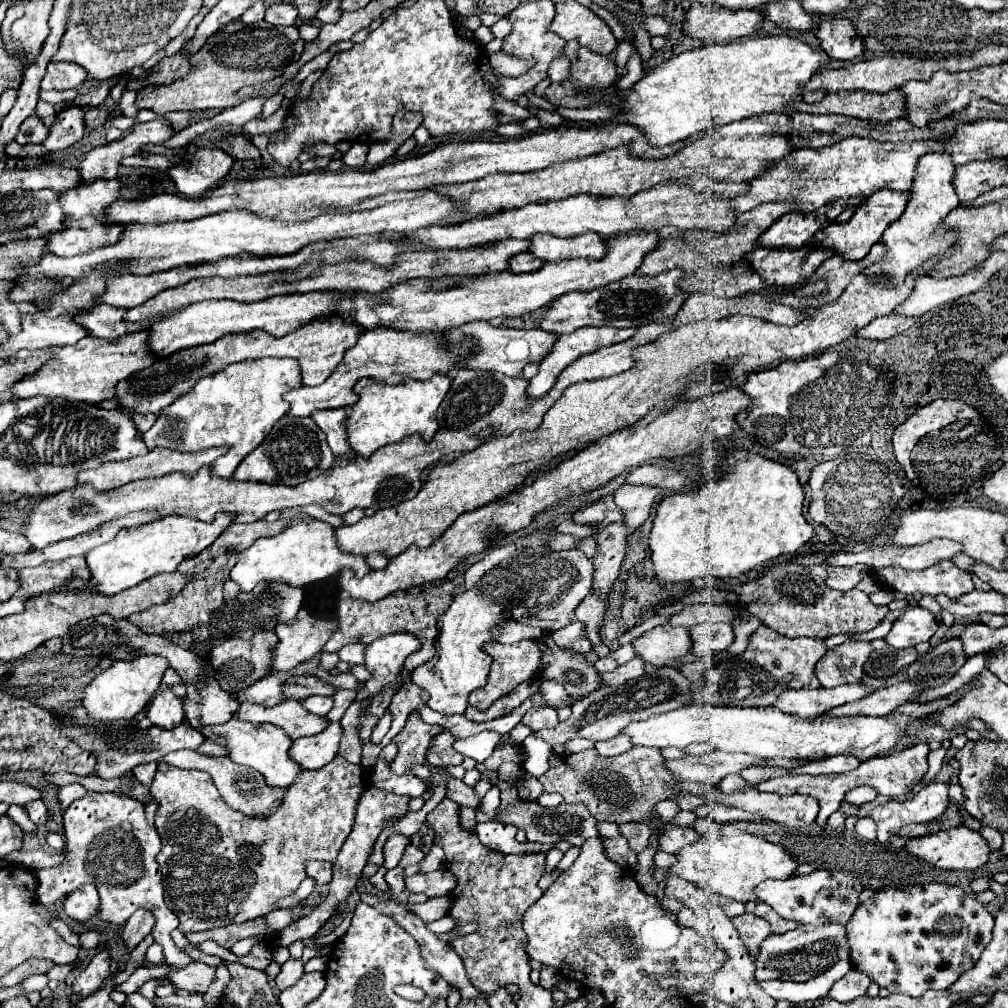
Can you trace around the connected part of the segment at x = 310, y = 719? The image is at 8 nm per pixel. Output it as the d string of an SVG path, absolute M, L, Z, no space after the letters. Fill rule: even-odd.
M285 700L273 708L259 706L259 704L241 704L235 712L235 718L247 722L271 722L285 730L285 734L295 740L301 736L315 736L327 728L327 720L315 716L301 708L301 702Z

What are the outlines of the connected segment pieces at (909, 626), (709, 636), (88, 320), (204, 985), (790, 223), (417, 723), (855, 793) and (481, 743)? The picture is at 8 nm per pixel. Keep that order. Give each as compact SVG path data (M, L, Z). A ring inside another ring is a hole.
M915 606L893 622L891 632L885 636L885 642L897 650L913 648L919 642L927 642L935 632L937 624L933 614L921 606Z
M697 624L689 630L691 634L691 654L695 656L713 656L723 652L733 640L735 632L731 624Z
M99 304L93 310L81 312L75 320L79 324L83 324L89 330L89 334L93 334L97 338L113 340L113 338L119 338L119 336L139 328L137 324L125 322L125 318L123 318L125 312L127 312L127 308L115 308L109 304Z
M193 962L189 966L183 966L179 970L171 970L167 974L167 978L171 980L171 984L175 984L177 988L183 990L191 990L191 992L201 992L205 994L209 984L215 978L215 968L209 968L207 964L201 962Z
M831 206L819 208L815 212L791 212L781 216L763 236L757 240L761 248L799 248L813 240L813 236L827 224L827 212Z
M411 712L407 718L405 728L393 738L393 742L399 748L397 758L391 764L391 770L395 774L409 774L413 764L425 762L425 754L431 746L431 740L441 734L441 726L425 724L419 716L419 712Z
M857 786L845 794L845 802L857 804L857 806L861 806L865 802L873 802L875 798L877 798L877 792L873 788L867 788L867 786Z
M485 730L485 732L479 732L475 736L455 740L453 748L463 756L469 756L469 758L473 758L477 762L485 762L493 754L499 740L501 740L501 734Z

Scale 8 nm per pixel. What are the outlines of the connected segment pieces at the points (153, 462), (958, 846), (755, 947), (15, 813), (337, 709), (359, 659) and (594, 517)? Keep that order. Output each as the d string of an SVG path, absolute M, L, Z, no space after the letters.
M215 446L215 448L207 448L207 450L197 450L197 452L175 452L175 450L165 450L165 448L155 448L151 452L147 452L145 456L135 456L129 460L121 460L121 462L107 462L95 470L83 470L79 474L79 482L91 482L99 492L105 490L113 490L119 488L123 484L129 484L133 480L141 480L141 478L157 478L157 476L165 476L171 472L183 472L185 476L193 476L201 466L213 464L219 456L223 456L229 448L227 446Z
M959 826L959 828L951 828L951 830L945 830L945 832L921 836L921 838L911 838L911 840L907 840L907 852L911 852L921 862L927 862L935 868L977 870L983 864L987 864L991 850L989 850L987 840L979 832L975 832L971 828L965 828L965 826Z
M743 914L743 916L737 916L733 918L733 924L735 928L739 930L741 934L741 940L745 942L745 946L749 948L751 956L755 956L759 952L759 944L771 934L771 928L769 928L769 922L765 922L763 918L755 916L755 914Z
M9 806L9 810L7 810L7 814L27 832L27 834L35 834L35 830L37 830L37 826L31 822L31 818L21 810L21 806Z
M337 690L337 694L333 696L333 708L327 714L327 720L339 722L341 716L345 714L345 710L349 708L349 704L353 702L353 698L355 698L355 692L353 690Z
M347 644L341 648L339 658L349 664L363 664L363 650L365 650L363 644Z
M609 494L609 496L603 496L599 502L577 510L573 514L573 522L575 524L585 524L585 526L605 528L613 522L619 522L621 516L623 516L623 512L615 506L615 502L611 502L611 494Z

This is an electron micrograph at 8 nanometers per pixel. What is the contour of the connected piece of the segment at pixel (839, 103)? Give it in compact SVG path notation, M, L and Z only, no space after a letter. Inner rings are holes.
M865 90L839 92L839 94L827 94L821 102L815 104L791 102L791 108L809 114L847 114L875 122L889 122L895 118L903 118L905 114L903 94L899 90L889 90L885 94Z

